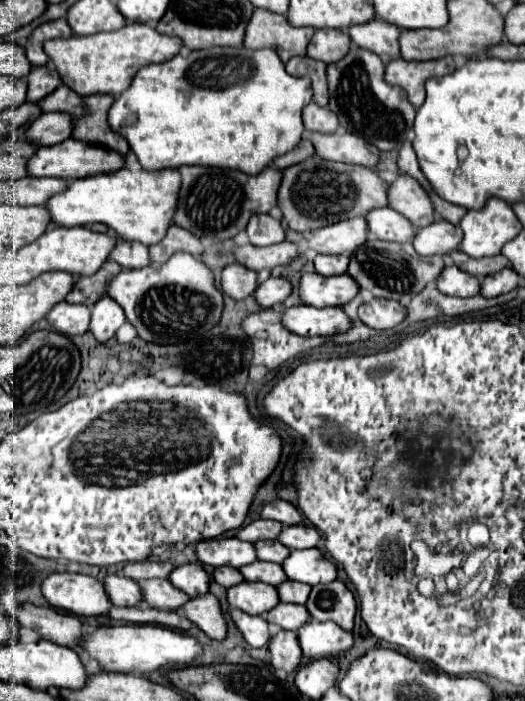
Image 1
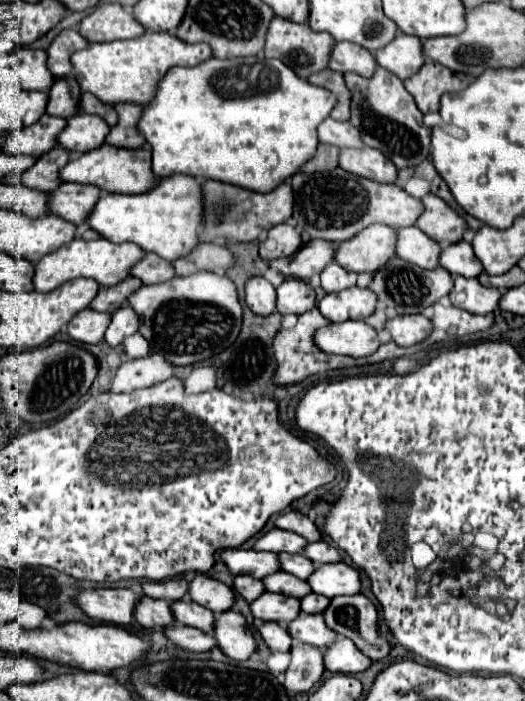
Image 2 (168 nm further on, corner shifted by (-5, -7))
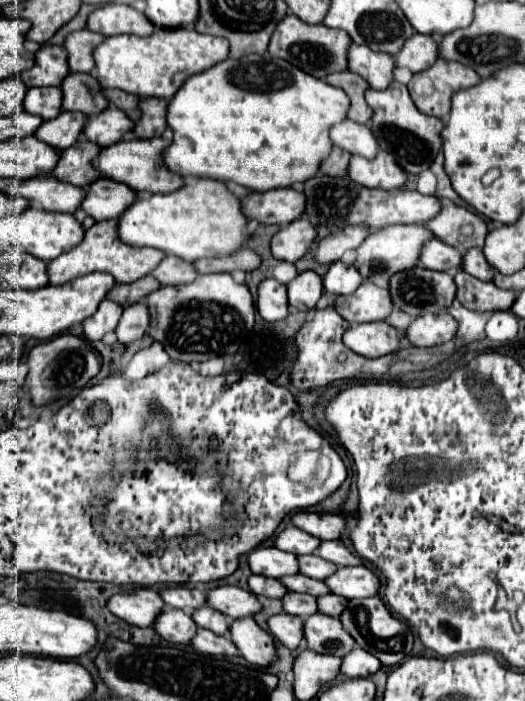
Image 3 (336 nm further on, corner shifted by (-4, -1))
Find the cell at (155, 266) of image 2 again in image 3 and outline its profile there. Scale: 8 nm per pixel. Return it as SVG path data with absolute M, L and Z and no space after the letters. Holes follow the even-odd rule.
M168 254L158 268L152 272L154 278L160 280L162 286L172 286L172 284L184 284L184 282L192 282L198 278L196 268L190 262L184 262L182 258L176 258L172 254Z

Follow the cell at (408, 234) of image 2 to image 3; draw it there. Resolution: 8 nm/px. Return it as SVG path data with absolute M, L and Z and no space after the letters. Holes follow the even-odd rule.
M434 238L424 246L420 254L420 264L428 270L438 270L438 272L458 270L462 268L462 252Z

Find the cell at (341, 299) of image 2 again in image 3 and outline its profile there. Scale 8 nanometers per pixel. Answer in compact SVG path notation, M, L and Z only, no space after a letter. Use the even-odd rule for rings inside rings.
M364 282L354 294L336 298L336 312L350 324L386 320L392 312L392 298L386 288Z

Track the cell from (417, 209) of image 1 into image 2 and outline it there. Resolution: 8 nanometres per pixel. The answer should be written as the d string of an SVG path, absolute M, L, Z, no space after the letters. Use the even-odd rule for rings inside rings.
M427 194L421 198L423 214L417 218L417 228L421 228L429 238L439 244L451 244L463 238L467 224L455 210L451 210L439 196Z

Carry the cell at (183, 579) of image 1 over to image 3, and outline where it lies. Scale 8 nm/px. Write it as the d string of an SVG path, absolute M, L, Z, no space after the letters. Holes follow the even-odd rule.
M220 586L208 592L208 604L232 620L254 616L262 610L258 598L236 586Z

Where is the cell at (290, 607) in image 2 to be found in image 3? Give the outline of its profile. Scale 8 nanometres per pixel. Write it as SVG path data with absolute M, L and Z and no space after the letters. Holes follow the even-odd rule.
M288 592L284 596L284 612L306 618L308 614L318 614L318 606L316 606L316 598L310 594L296 594L296 592Z

